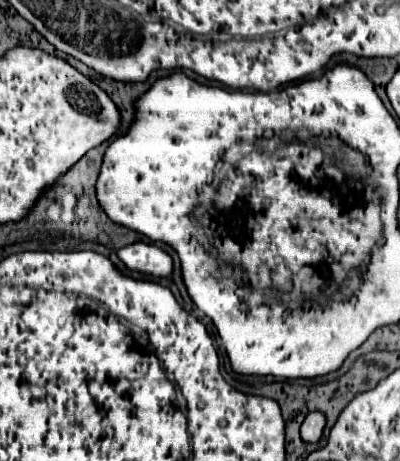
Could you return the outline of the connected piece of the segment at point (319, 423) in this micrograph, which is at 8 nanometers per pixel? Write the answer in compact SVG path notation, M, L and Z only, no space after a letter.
M310 412L306 416L306 420L302 422L302 426L300 426L300 438L302 438L302 442L318 442L320 436L322 436L324 424L326 424L324 414Z

